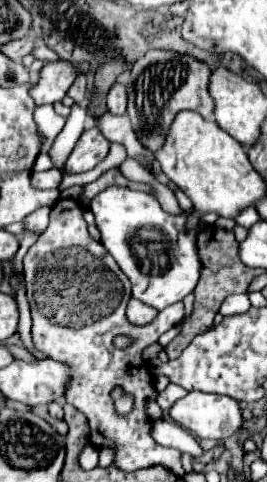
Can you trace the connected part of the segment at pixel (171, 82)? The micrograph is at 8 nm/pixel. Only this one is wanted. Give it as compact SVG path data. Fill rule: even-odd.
M149 50L133 64L127 84L127 114L145 148L157 152L163 146L169 126L181 110L193 110L207 120L213 120L213 98L207 92L209 76L211 70L203 60L197 60L195 56L173 54L171 50Z

